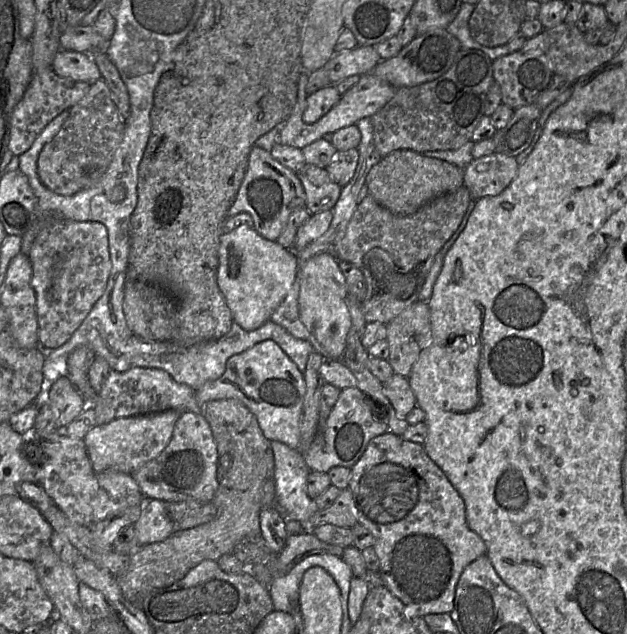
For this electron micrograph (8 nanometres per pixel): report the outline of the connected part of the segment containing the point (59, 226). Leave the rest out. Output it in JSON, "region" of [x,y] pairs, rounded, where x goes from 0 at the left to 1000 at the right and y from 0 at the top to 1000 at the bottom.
{"region":[[[93,339],[83,341],[61,366],[45,405],[49,410],[51,451],[57,465],[62,541],[86,552],[113,533],[171,453],[177,426],[171,361],[158,350],[124,350]]]}

